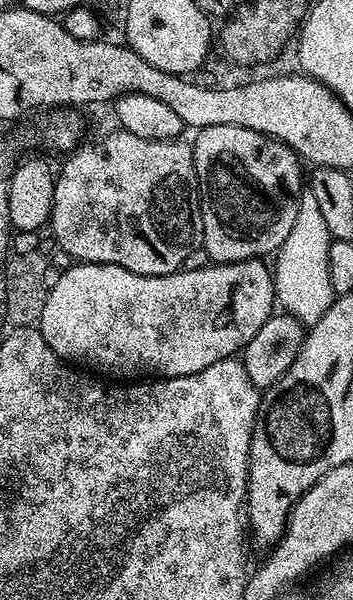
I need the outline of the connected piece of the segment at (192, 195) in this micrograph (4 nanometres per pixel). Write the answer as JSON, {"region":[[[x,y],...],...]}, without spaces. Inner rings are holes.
{"region":[[[124,130],[109,132],[102,140],[94,144],[82,143],[64,157],[65,165],[61,172],[55,176],[55,202],[49,215],[48,227],[53,228],[53,236],[56,247],[65,251],[74,261],[82,264],[114,264],[123,266],[123,270],[131,270],[140,276],[166,276],[172,272],[180,272],[183,268],[183,260],[187,254],[191,254],[196,248],[202,247],[203,218],[201,217],[201,197],[197,190],[197,175],[195,174],[195,162],[193,161],[193,146],[188,139],[176,140],[144,140],[135,138],[135,134]]]}

